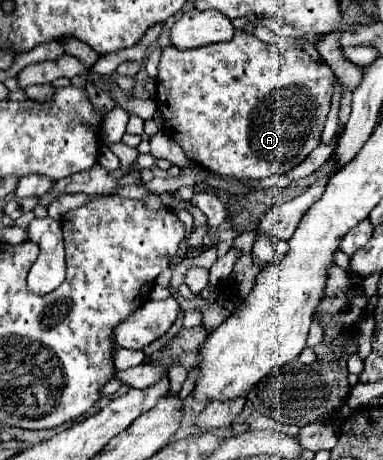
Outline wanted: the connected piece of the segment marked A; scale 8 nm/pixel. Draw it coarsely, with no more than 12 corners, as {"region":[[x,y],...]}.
{"region":[[237,30],[165,48],[155,102],[205,170],[263,180],[321,144],[333,78]]}

